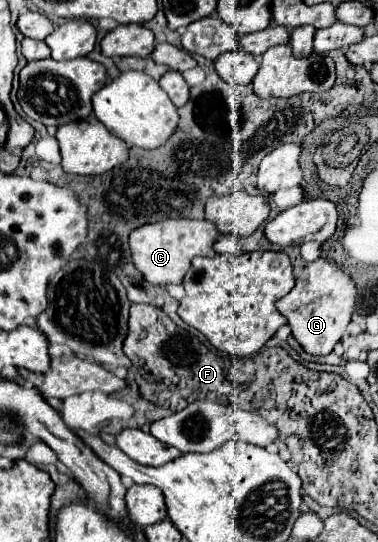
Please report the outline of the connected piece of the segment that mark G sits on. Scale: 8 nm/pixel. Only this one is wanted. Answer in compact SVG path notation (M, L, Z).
M314 260L304 266L304 280L296 280L296 286L282 300L276 302L278 312L288 320L292 336L312 356L326 356L334 350L346 332L356 302L356 286L352 278L334 262Z

